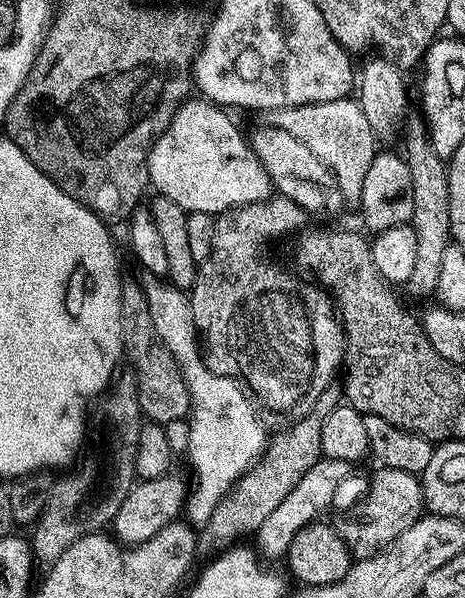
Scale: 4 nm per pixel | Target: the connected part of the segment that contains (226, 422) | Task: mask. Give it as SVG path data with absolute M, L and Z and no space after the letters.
M144 274L141 277L138 283L148 299L154 330L166 350L170 350L174 360L180 364L192 399L192 411L187 417L186 457L192 463L193 480L190 480L190 491L186 497L186 520L193 526L204 526L221 497L260 459L270 436L264 433L264 424L256 417L257 409L244 389L228 376L214 374L206 366L189 293L169 286L159 276Z

